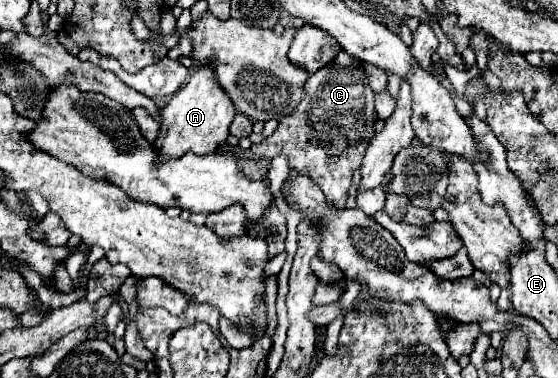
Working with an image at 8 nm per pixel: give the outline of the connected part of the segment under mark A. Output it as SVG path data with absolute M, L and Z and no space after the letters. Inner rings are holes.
M200 67L192 73L186 85L182 85L168 105L160 111L162 131L154 143L158 159L178 159L184 153L192 151L194 155L210 155L216 153L218 147L228 137L228 127L234 119L234 105L228 95L218 87L214 73L210 67Z

